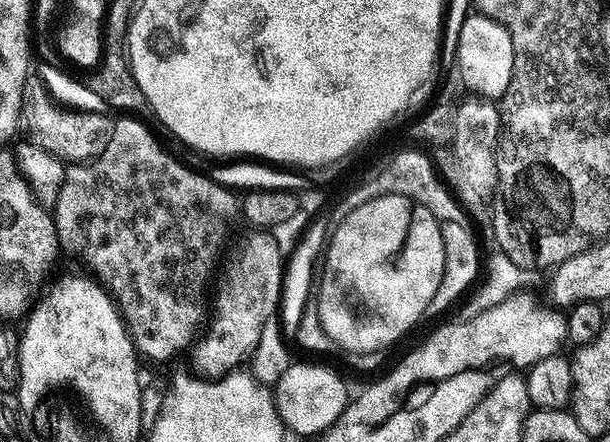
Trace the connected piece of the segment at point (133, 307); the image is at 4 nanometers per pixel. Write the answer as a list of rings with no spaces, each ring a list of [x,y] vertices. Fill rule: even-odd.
[[[120,116],[112,123],[112,131],[108,133],[109,143],[96,155],[95,158],[86,162],[74,162],[64,167],[64,180],[62,192],[58,192],[58,200],[54,203],[54,217],[56,219],[56,235],[61,247],[72,254],[77,254],[91,271],[97,282],[104,287],[112,296],[112,301],[120,310],[120,316],[124,325],[128,328],[128,334],[132,343],[136,345],[137,355],[149,358],[152,362],[168,362],[176,358],[180,353],[187,351],[197,341],[202,327],[205,325],[204,305],[209,305],[208,281],[224,254],[224,245],[232,234],[232,225],[238,222],[238,198],[227,186],[220,186],[207,173],[199,174],[188,166],[183,166],[172,154],[167,154],[160,147],[160,142],[136,119],[136,116]],[[115,142],[132,142],[132,146],[114,146]]]

